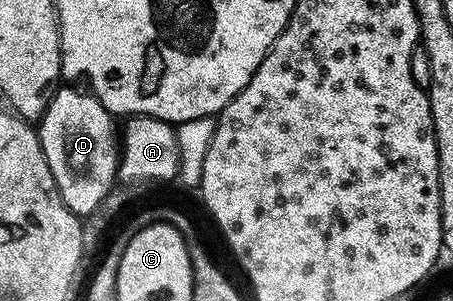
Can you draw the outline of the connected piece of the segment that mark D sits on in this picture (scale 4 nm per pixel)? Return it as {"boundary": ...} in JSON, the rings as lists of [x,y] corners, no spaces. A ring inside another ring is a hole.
{"boundary":[[[59,86],[51,95],[50,104],[46,106],[46,112],[42,115],[40,126],[37,128],[38,140],[42,142],[48,169],[52,169],[52,177],[56,181],[64,205],[73,215],[85,217],[96,209],[96,205],[100,205],[100,201],[104,201],[106,195],[115,190],[120,147],[116,142],[115,120],[110,112],[104,109],[104,105],[100,105],[98,98],[89,90],[77,91],[74,88],[77,86],[66,86],[70,87]]]}

